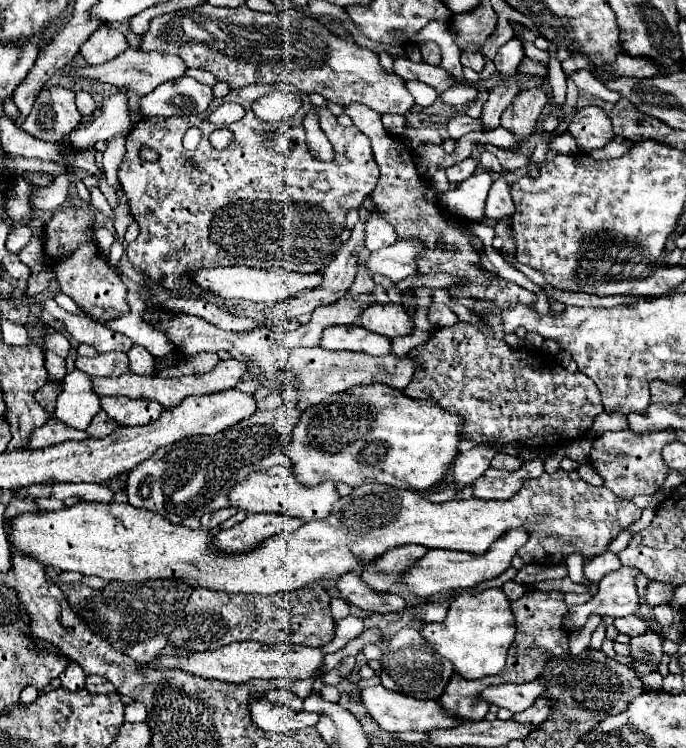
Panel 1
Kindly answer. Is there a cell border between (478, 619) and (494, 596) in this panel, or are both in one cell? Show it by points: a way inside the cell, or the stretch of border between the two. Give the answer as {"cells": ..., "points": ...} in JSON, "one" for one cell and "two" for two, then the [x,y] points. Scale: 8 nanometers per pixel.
{"cells":"one","points":[[489,606]]}

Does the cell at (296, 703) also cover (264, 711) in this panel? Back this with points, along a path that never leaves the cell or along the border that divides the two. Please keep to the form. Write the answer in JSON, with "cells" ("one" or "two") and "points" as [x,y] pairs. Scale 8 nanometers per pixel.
{"cells":"two","points":[[250,700],[273,702],[275,705],[284,705],[296,712],[304,708]]}

